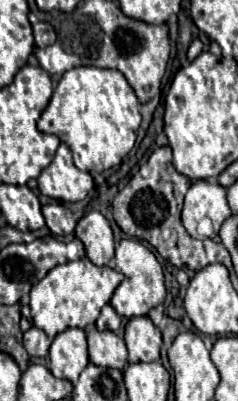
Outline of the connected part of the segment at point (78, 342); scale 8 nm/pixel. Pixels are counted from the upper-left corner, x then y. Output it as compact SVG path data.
M66 328L60 332L48 352L48 370L56 378L66 378L72 384L88 364L86 332L80 328Z

